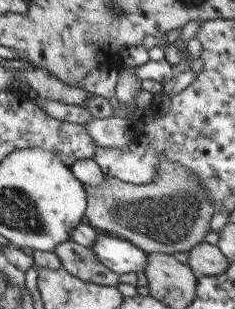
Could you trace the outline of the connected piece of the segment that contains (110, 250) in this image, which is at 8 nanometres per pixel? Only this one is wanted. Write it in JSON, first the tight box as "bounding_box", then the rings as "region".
{"bounding_box":[89,233,148,274],"region":[[[101,233],[89,249],[104,266],[117,274],[143,272],[147,266],[148,255],[143,250],[129,241],[105,233]]]}

